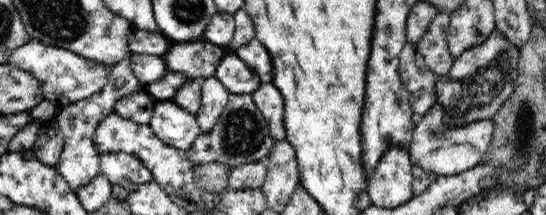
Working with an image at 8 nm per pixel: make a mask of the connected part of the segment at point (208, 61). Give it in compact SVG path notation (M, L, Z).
M194 40L185 43L172 43L169 51L162 57L166 61L169 71L183 72L192 79L196 77L208 78L213 76L214 70L218 66L218 60L222 60L222 56L228 52L227 47L214 45L206 40Z

